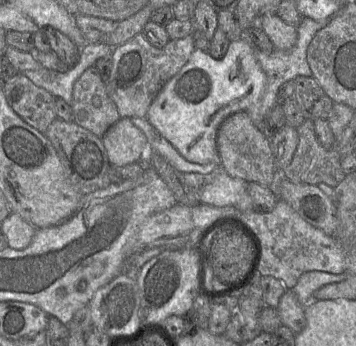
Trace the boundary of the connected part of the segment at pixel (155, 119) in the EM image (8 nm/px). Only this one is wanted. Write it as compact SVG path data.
M246 40L230 41L228 50L221 59L194 49L187 63L159 91L149 106L146 118L187 161L196 164L218 162L216 138L219 126L229 115L246 111L256 104L262 98L265 88L266 75L256 59L253 47Z

